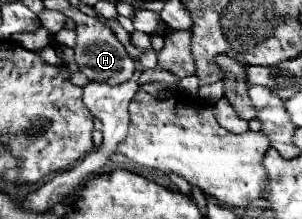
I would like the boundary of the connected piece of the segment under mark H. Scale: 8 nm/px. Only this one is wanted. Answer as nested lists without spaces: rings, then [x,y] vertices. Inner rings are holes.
[[[76,27],[76,31],[76,63],[86,77],[90,77],[92,81],[104,81],[114,85],[130,79],[130,75],[134,73],[134,63],[110,29]],[[102,31],[106,31],[106,39],[102,39]]]

